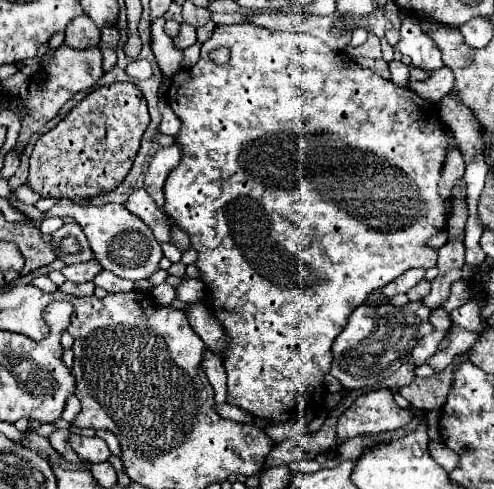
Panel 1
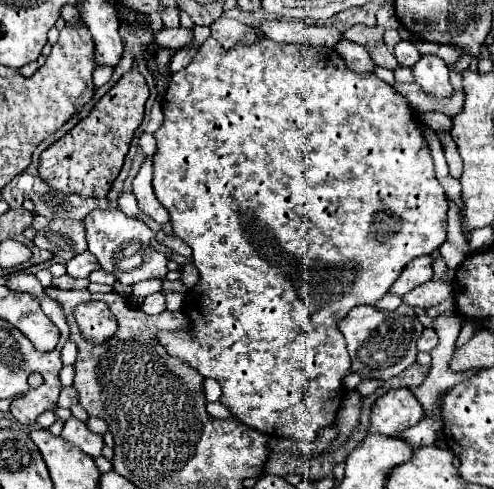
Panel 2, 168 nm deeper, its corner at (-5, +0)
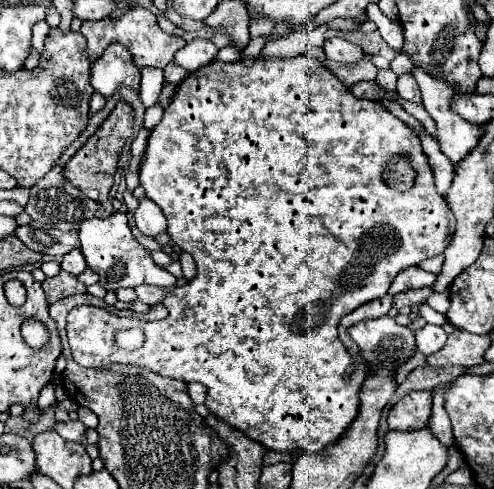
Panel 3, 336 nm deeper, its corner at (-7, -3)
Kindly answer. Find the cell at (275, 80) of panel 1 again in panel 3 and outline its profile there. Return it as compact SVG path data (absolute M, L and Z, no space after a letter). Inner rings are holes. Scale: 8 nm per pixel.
M296 55L290 59L240 59L234 63L210 61L208 65L190 73L176 89L170 105L164 109L162 121L152 129L146 149L146 163L140 169L140 183L144 185L146 195L160 205L168 219L168 233L172 241L188 251L194 261L198 275L188 281L184 287L176 287L164 299L170 315L162 321L140 321L114 317L110 311L80 305L68 313L68 343L72 357L82 367L108 367L112 363L136 363L156 371L164 377L182 379L182 381L200 381L208 387L206 407L216 413L224 423L234 425L250 439L262 443L266 449L284 451L284 453L320 453L330 443L334 443L352 423L358 413L358 389L364 383L364 361L360 355L350 355L346 345L338 337L338 323L344 315L356 307L384 297L390 283L404 267L418 265L420 261L440 255L454 235L454 215L444 197L436 193L434 173L428 165L428 157L422 151L418 135L408 129L400 119L396 119L382 103L370 99L358 99L350 89L330 73L322 63L316 63L308 55ZM396 155L408 157L412 169L416 171L414 185L406 191L392 189L384 175L388 173L388 161ZM135 331L144 335L144 342L135 348ZM356 363L356 369L346 377L346 369Z

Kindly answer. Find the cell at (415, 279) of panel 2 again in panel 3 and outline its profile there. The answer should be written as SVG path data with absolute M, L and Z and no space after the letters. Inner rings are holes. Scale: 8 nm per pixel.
M406 267L402 269L396 279L392 281L392 287L390 287L390 295L398 295L398 293L404 293L404 291L410 291L410 289L420 289L420 287L432 287L436 281L436 275L434 273L428 273L420 267Z

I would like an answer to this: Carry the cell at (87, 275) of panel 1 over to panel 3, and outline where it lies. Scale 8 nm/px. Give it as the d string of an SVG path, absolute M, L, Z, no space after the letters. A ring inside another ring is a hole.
M76 249L76 251L66 253L64 259L62 259L62 269L68 271L68 273L72 273L72 275L80 275L80 273L84 273L84 271L88 269L88 263L86 263L82 251Z

